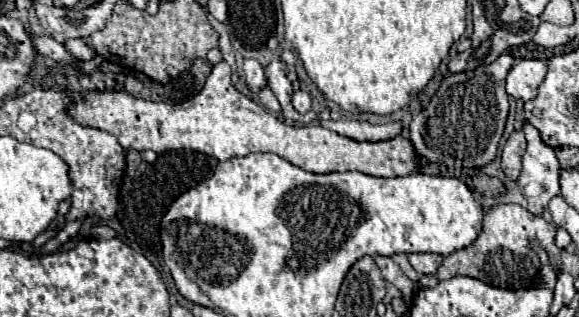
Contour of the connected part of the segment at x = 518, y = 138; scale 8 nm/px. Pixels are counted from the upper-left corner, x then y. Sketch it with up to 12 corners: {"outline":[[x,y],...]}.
{"outline":[[513,132],[501,154],[501,170],[509,180],[521,172],[523,132]]}

